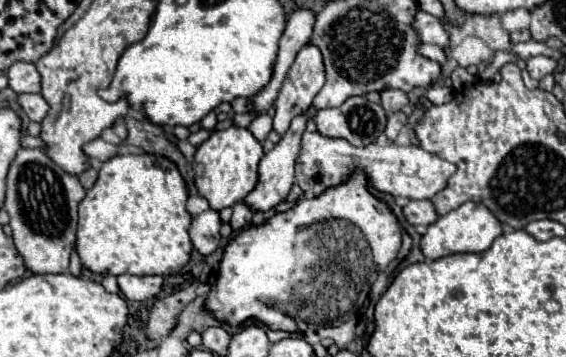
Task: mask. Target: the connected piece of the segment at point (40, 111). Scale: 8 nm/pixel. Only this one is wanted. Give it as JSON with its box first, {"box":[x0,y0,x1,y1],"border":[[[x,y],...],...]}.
{"box":[16,93,50,123],"border":[[[22,93],[22,95],[16,97],[16,101],[18,101],[18,105],[24,109],[24,113],[26,113],[32,121],[38,121],[38,123],[44,119],[44,115],[46,115],[48,109],[50,109],[42,95]]]}

